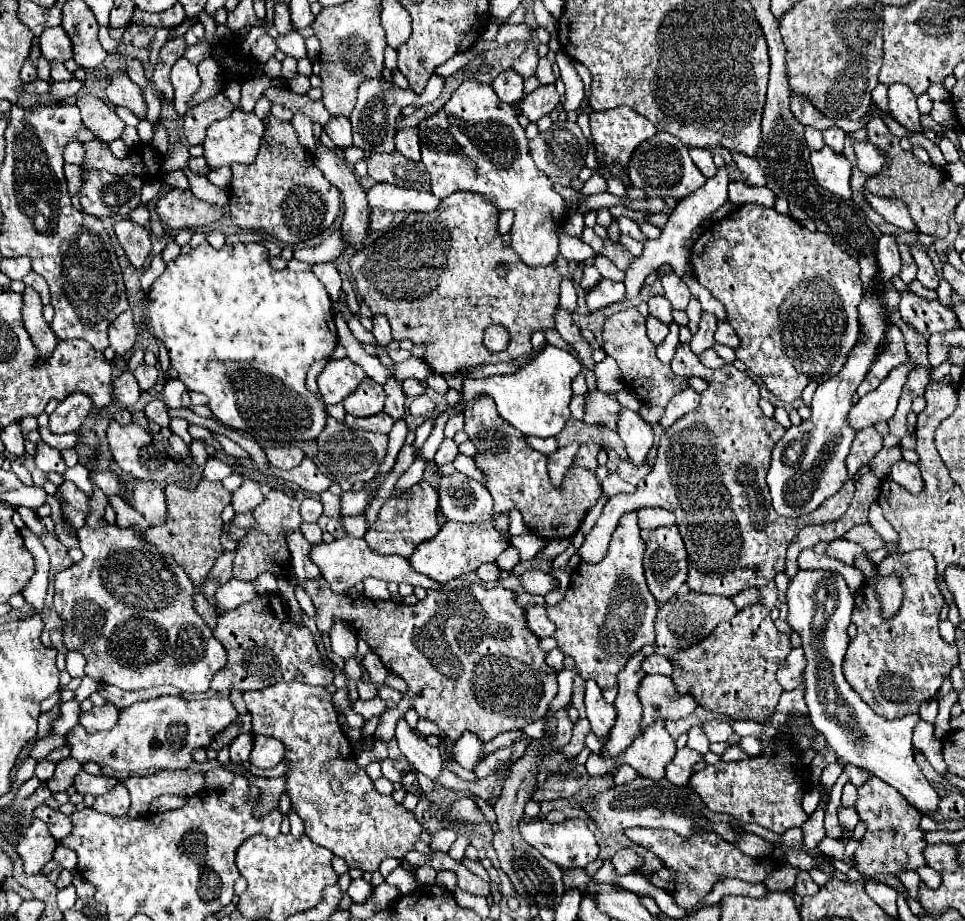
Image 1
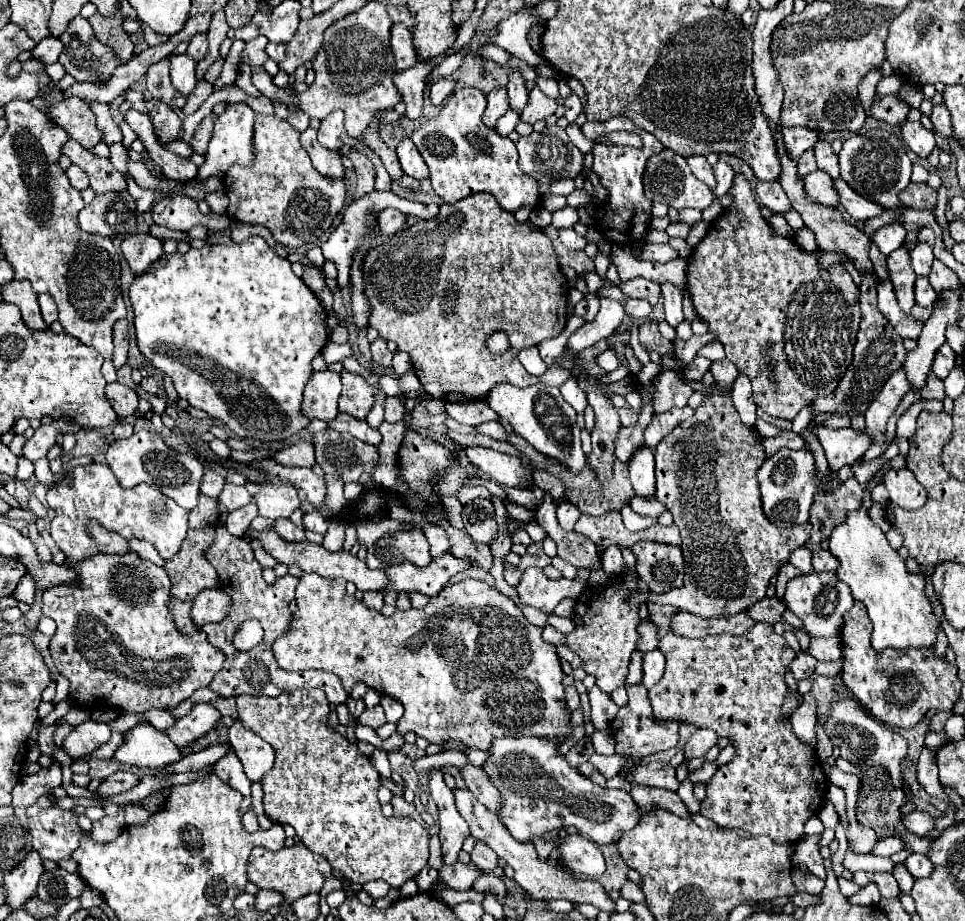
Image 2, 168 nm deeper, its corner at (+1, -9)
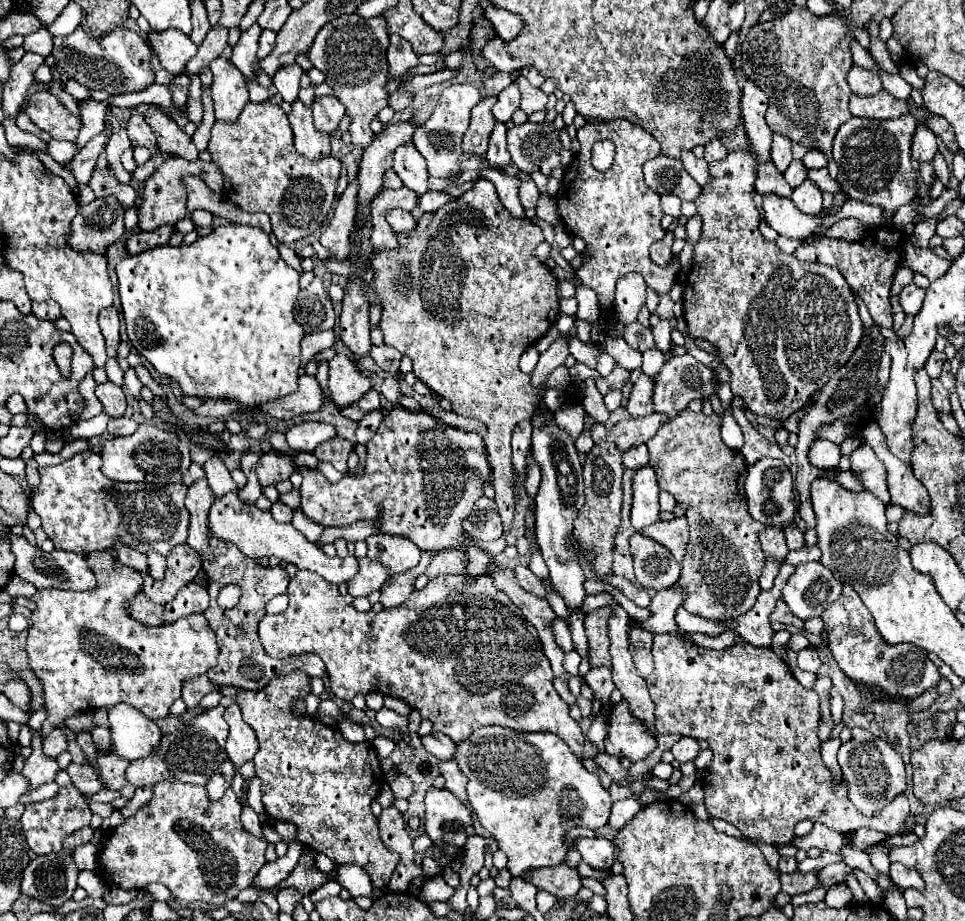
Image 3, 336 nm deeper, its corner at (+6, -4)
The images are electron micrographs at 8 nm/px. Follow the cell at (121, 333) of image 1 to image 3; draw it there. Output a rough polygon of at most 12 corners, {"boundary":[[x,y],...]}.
{"boundary":[[113,306],[99,312],[99,328],[107,340],[107,356],[119,346],[119,314]]}

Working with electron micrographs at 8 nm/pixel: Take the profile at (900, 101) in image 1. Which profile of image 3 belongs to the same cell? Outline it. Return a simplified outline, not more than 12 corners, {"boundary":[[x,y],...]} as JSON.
{"boundary":[[919,126],[911,154],[917,162],[933,162],[939,154],[937,136]]}

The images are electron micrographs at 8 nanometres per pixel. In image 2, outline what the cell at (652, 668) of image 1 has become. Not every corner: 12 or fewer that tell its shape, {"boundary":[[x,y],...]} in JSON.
{"boundary":[[662,651],[644,655],[644,679],[648,689],[662,679]]}

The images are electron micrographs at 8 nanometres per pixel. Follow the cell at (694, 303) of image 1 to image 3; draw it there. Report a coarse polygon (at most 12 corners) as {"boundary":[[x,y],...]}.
{"boundary":[[647,446],[629,448],[623,464],[629,470],[649,466]]}

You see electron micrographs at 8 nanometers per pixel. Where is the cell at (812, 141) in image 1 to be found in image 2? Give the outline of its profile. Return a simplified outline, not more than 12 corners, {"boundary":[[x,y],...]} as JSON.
{"boundary":[[814,149],[798,159],[798,175],[806,177],[816,171]]}

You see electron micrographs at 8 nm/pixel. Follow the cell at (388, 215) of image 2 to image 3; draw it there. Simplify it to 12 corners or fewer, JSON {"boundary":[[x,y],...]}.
{"boundary":[[391,210],[387,222],[395,232],[409,234],[417,224],[413,214]]}

